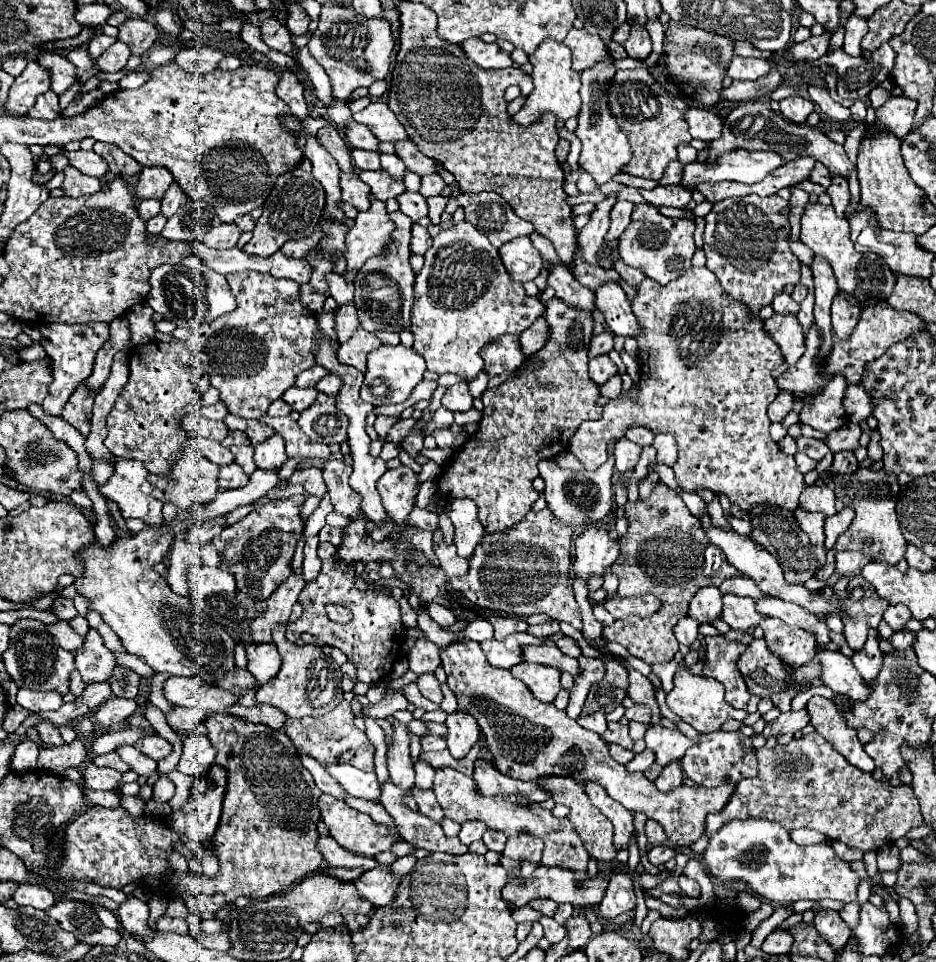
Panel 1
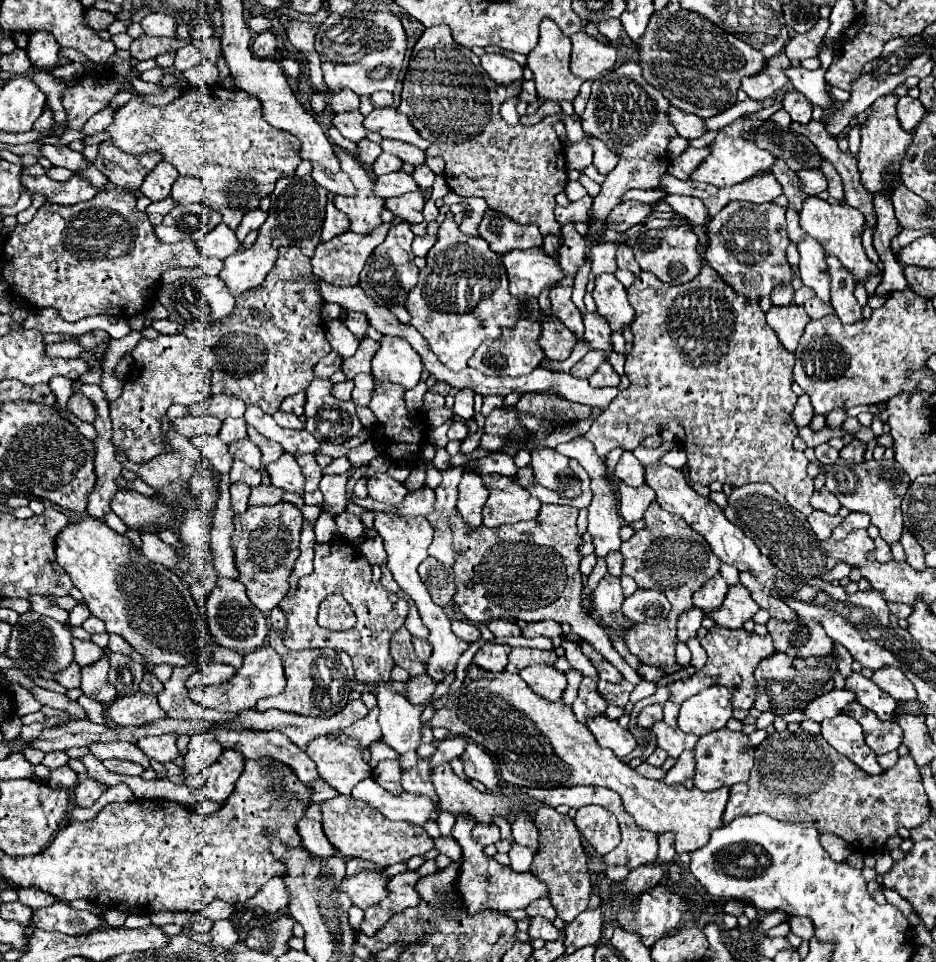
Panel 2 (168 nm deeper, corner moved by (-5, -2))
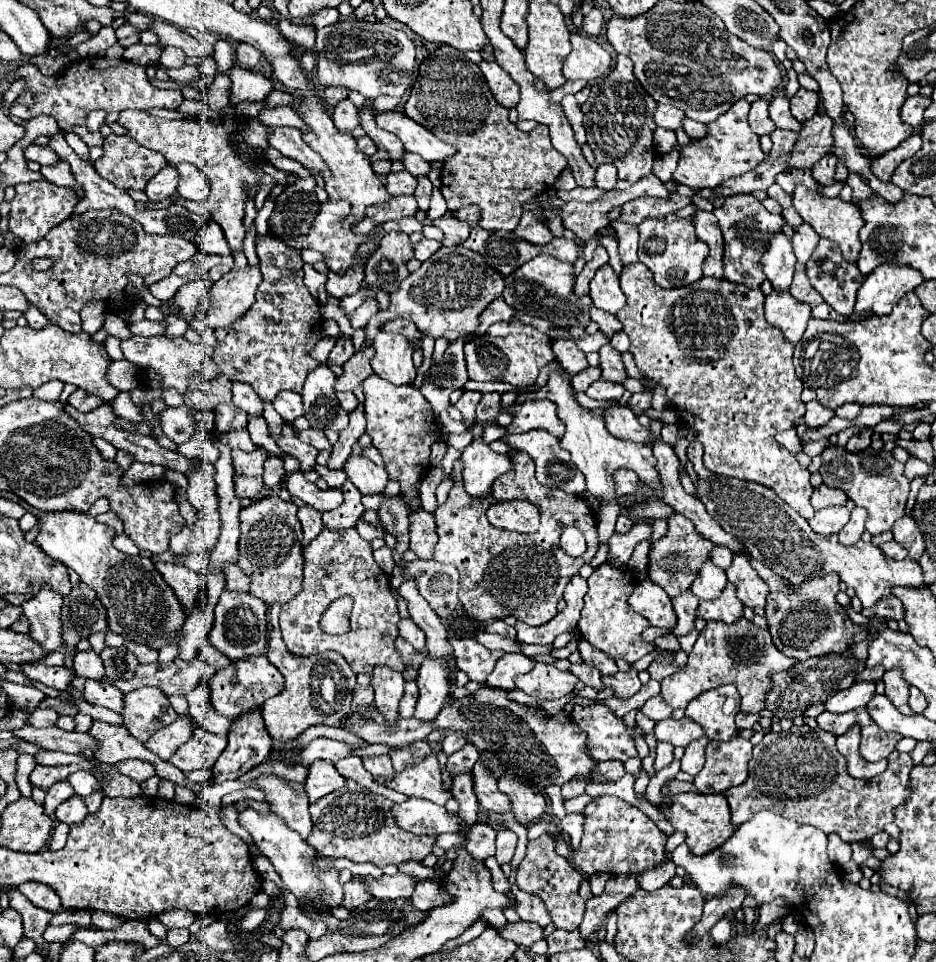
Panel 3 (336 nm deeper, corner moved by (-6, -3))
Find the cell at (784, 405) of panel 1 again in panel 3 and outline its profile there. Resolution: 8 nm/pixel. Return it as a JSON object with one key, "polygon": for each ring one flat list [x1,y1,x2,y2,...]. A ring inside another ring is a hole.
{"polygon":[[815,399,815,401,809,401,809,403,807,403,807,413,805,413,803,419,805,419,805,423,807,423,809,427,823,427,833,415,835,415,833,409,823,407,823,405]]}

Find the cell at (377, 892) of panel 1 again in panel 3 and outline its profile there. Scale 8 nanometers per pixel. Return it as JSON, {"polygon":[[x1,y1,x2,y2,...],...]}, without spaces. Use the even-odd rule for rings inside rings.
{"polygon":[[425,879,425,881,417,881,415,891,413,891,413,895,411,895,409,901,417,909,421,909,421,911,431,911,431,909,435,909,439,905,449,905,451,899,453,897,449,893,443,893,441,891,441,885,439,883]]}

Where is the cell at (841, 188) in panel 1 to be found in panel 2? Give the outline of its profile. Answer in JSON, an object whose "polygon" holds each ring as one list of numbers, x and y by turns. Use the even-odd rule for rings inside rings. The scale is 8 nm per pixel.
{"polygon":[[822,162,822,166,820,166,820,170,824,172,824,176,826,176,826,180,828,180,828,194,832,196,832,198,836,198,836,200,842,200,844,198,844,190,842,190,842,178,840,178,840,174,836,172,836,168,830,164,830,162]]}

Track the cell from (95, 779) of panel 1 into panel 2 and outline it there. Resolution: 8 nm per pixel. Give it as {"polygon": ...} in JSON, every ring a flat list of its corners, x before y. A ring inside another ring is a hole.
{"polygon":[[86,778,74,790,76,804,78,806,92,806,106,790,108,790,106,784,98,784,98,780,94,780,94,778]]}

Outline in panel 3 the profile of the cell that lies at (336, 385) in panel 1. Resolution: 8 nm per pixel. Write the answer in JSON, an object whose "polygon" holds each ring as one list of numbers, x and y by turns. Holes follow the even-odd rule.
{"polygon":[[351,391,337,393,337,399,339,399,339,405,341,405,341,409,345,409,345,411,353,411,353,409,359,405,357,397,355,397]]}

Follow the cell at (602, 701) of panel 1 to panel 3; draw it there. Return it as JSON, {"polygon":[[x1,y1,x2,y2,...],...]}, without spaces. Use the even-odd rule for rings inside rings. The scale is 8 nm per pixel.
{"polygon":[[629,669,625,673,623,671,617,671,611,677,603,677,603,685,605,687,611,687,617,693,617,697,627,699,627,697,631,697,641,687,641,681,637,677,637,671,635,669]]}

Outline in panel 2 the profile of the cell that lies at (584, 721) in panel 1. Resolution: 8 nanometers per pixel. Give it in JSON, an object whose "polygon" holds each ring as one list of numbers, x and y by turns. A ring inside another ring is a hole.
{"polygon":[[590,678,582,680,580,692,578,692,576,702,572,704,572,710,582,724,586,724,594,716,602,716,606,712,606,702,598,696,594,680,590,680]]}

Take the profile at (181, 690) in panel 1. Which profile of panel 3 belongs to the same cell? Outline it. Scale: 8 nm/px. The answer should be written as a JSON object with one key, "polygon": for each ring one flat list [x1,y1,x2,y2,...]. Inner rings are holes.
{"polygon":[[265,655,247,657,243,661,235,661,235,675,231,677,231,665,225,669,219,669,211,677,211,701,219,715,225,715,229,719,237,719,239,715,249,713,251,709,263,705,269,697,275,697,279,691,283,691,283,675,277,671,275,665,269,663]]}

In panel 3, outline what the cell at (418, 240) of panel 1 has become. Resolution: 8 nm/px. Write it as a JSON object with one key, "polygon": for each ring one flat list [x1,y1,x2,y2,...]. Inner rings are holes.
{"polygon":[[421,239,417,245,415,245,415,259,417,261,427,261,437,249,441,247,439,241,429,241,429,239]]}

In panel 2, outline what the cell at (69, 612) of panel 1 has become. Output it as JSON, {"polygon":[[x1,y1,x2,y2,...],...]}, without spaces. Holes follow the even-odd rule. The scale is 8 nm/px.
{"polygon":[[30,596,28,600,32,602,34,612,38,612,42,616,50,616,50,618,62,622,62,624,68,624,68,612,62,610,62,608,58,608,58,606,54,606,54,604,50,604,44,596]]}

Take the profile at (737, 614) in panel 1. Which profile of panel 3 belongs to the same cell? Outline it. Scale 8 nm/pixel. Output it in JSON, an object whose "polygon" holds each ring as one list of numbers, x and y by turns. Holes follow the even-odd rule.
{"polygon":[[727,583,723,593,715,601,701,601,697,615,705,621,715,619,723,623,733,623,743,615,743,603,735,595,735,585]]}

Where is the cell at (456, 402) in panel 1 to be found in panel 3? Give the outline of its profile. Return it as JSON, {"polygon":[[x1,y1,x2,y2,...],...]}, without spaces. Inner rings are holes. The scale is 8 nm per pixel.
{"polygon":[[465,391,461,395,461,399,455,403,455,407,461,411,461,415,467,421,473,421,475,419,475,407,477,407,479,401,481,401,481,393,477,393,477,391]]}

